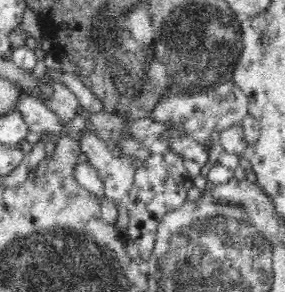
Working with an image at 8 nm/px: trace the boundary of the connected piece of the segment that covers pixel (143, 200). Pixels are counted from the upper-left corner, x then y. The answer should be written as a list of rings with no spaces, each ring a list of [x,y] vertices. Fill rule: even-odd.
[[[176,153],[152,155],[147,162],[136,170],[134,181],[125,201],[129,215],[126,236],[129,235],[138,246],[139,260],[147,260],[153,256],[159,222],[165,214],[177,210],[188,199],[189,190],[193,187],[192,177],[184,166],[185,159]]]

